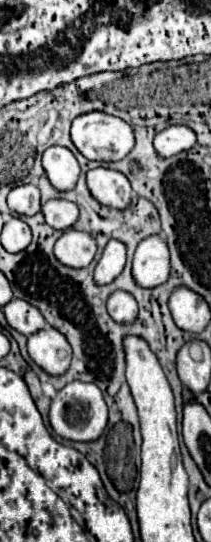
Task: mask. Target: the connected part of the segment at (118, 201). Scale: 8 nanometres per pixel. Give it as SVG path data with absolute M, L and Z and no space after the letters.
M93 168L87 172L87 186L95 200L99 200L103 206L111 208L127 208L133 196L131 184L125 174L111 170L111 168Z

